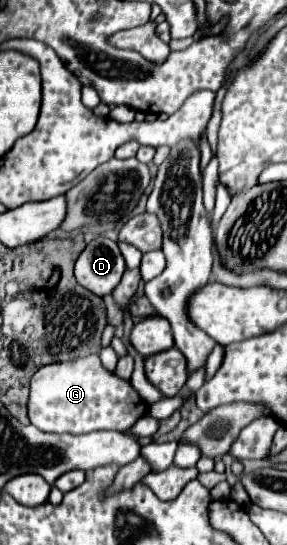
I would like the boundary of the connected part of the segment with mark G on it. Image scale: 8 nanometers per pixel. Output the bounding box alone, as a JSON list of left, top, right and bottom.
[28,354,148,434]

